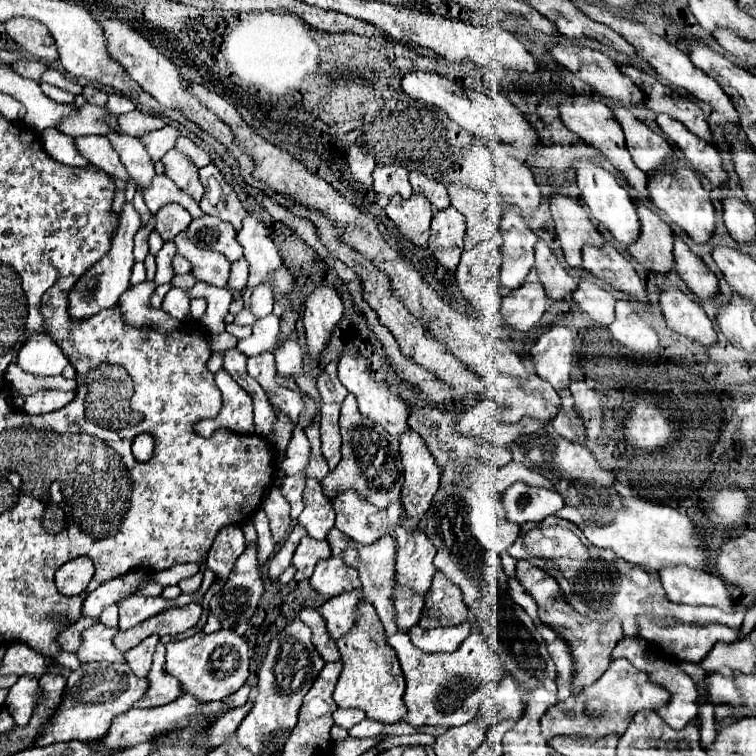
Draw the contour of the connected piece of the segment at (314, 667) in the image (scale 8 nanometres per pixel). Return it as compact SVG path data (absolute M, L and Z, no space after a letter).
M300 619L290 621L282 631L278 631L266 649L266 659L262 667L258 669L254 705L238 727L240 745L250 749L254 755L260 755L264 737L270 731L276 731L280 727L292 731L298 721L298 709L302 705L302 697L308 693L310 685L314 683L322 667L324 659L320 657L320 653L316 653L316 647L310 641L310 629L302 625Z

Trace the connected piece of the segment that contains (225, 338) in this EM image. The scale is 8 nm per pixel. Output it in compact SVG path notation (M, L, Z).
M228 333L212 335L212 351L226 351L226 349L232 349L234 345L236 345L236 337Z

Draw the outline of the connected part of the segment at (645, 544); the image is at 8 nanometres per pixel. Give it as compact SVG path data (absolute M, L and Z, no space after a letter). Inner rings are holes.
M660 503L622 505L622 509L616 511L614 521L608 525L600 525L600 527L586 525L578 507L566 505L556 515L578 525L592 545L596 545L600 549L612 549L618 557L622 557L624 561L628 561L632 565L642 565L652 571L670 567L670 565L688 565L692 569L706 569L702 541L698 539L692 521L668 505L660 505Z

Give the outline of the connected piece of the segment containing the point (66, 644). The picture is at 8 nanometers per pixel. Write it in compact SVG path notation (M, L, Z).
M82 617L78 619L76 623L70 625L70 629L66 629L64 633L58 635L58 643L64 651L70 651L70 653L76 653L76 647L80 647L80 641L82 641L82 631L86 627L92 627L94 623L98 623L96 617Z

